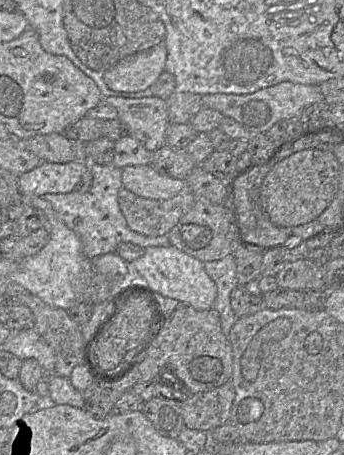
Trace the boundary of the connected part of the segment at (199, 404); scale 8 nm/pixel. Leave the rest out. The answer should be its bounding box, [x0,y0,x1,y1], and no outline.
[181,380,234,433]

